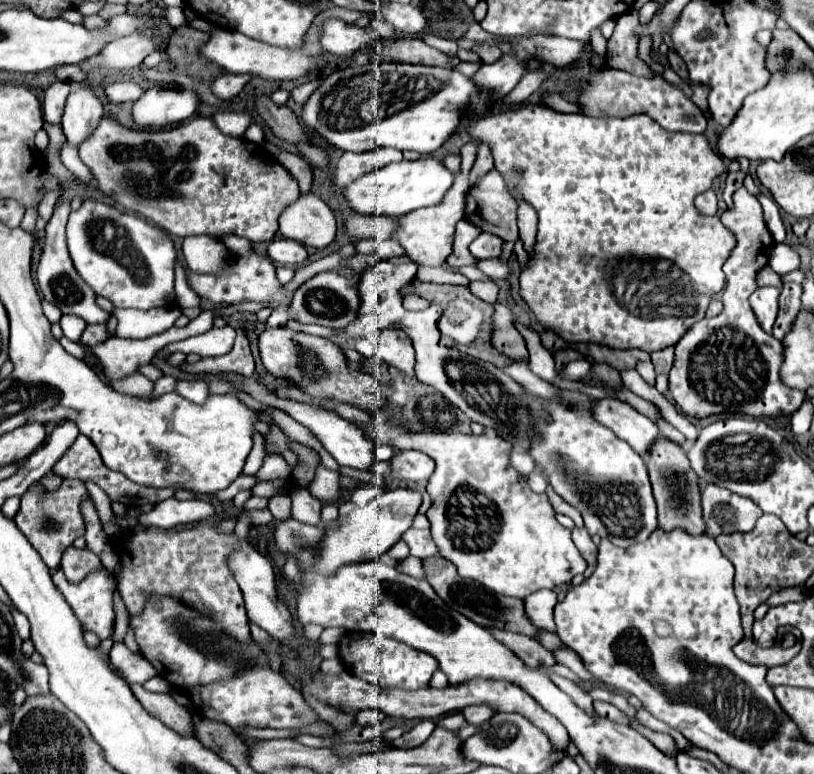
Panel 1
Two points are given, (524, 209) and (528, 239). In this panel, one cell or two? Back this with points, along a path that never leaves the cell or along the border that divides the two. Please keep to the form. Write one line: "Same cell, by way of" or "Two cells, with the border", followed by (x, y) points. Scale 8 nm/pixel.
Same cell, by way of (528, 224)

